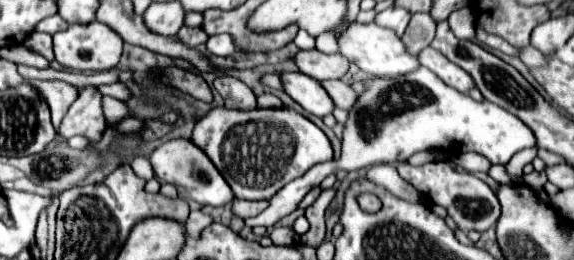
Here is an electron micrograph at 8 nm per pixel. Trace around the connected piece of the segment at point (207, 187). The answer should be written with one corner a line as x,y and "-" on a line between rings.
175,138
175,140
163,142
159,148
155,148
151,152
149,162
153,166
155,176
161,182
173,184
179,190
181,198
195,200
201,206
223,206
223,204
227,204
227,202
231,202
235,198
229,184
225,182
225,178
219,174
219,170
215,170
215,164
191,140

